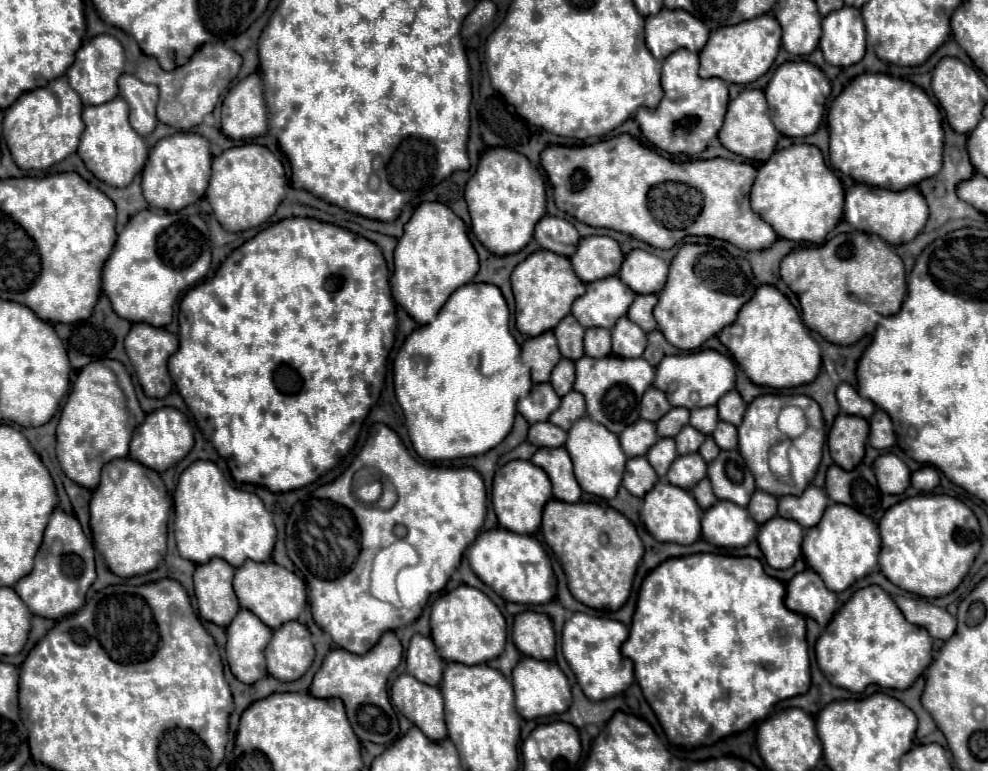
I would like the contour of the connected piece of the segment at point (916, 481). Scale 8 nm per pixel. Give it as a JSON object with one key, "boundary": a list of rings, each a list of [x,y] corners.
{"boundary":[[[921,467],[919,471],[915,471],[911,475],[911,485],[917,491],[929,493],[933,487],[939,485],[939,473],[937,473],[937,469],[933,469],[933,467]]]}

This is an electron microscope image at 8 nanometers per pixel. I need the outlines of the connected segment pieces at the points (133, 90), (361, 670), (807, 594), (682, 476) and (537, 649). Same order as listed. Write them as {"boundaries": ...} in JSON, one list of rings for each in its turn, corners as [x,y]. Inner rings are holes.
{"boundaries":[[[[123,73],[119,77],[119,97],[129,103],[129,121],[131,127],[141,135],[149,135],[155,125],[155,105],[157,105],[157,87],[139,81],[131,73]]],[[[393,631],[383,633],[379,643],[367,651],[365,655],[355,655],[345,649],[331,649],[321,665],[321,669],[315,673],[309,693],[313,697],[339,697],[345,703],[349,723],[355,731],[355,735],[361,741],[373,741],[391,745],[399,737],[399,723],[397,715],[389,703],[387,695],[387,679],[391,671],[399,665],[403,657],[403,647]]],[[[805,569],[787,583],[785,605],[799,615],[813,617],[823,627],[833,617],[837,599],[813,569]]],[[[687,453],[687,455],[679,455],[673,461],[667,473],[667,481],[671,481],[673,485],[679,485],[681,489],[691,489],[705,475],[707,475],[705,459],[699,453]]],[[[523,611],[515,615],[511,637],[517,649],[527,657],[543,657],[543,661],[555,657],[555,631],[545,613]]]]}

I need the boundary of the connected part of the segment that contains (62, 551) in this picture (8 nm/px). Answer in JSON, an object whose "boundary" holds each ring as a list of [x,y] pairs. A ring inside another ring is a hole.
{"boundary":[[[55,509],[49,525],[45,529],[43,543],[35,555],[35,567],[29,575],[21,577],[15,583],[15,593],[31,609],[31,613],[49,619],[63,619],[71,613],[77,613],[85,601],[85,593],[95,581],[95,555],[93,545],[87,541],[75,515]]]}

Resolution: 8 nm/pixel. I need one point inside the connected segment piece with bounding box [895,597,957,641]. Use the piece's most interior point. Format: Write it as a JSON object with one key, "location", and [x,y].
{"location":[941,625]}

